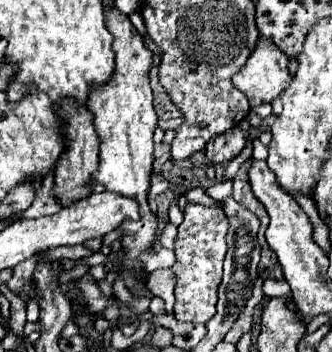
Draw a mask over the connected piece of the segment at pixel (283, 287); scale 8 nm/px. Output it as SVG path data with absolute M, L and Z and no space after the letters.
M267 278L264 280L262 289L264 294L269 297L285 297L288 300L288 307L294 310L297 315L301 315L293 301L290 286L285 280L277 281L272 278Z

